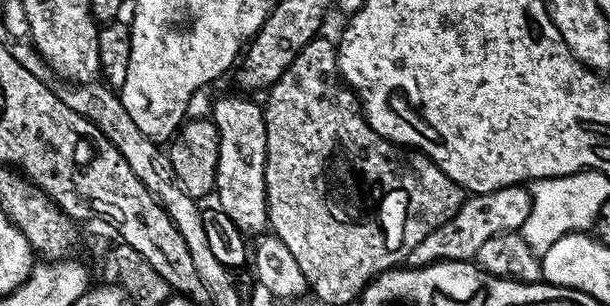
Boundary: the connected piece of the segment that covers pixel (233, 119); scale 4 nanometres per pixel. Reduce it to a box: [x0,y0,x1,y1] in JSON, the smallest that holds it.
[210,95,268,237]

